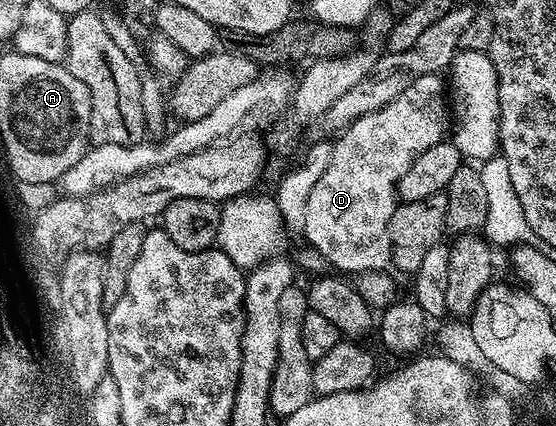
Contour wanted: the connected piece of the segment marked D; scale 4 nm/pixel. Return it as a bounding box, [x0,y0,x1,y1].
[302,74,449,274]

